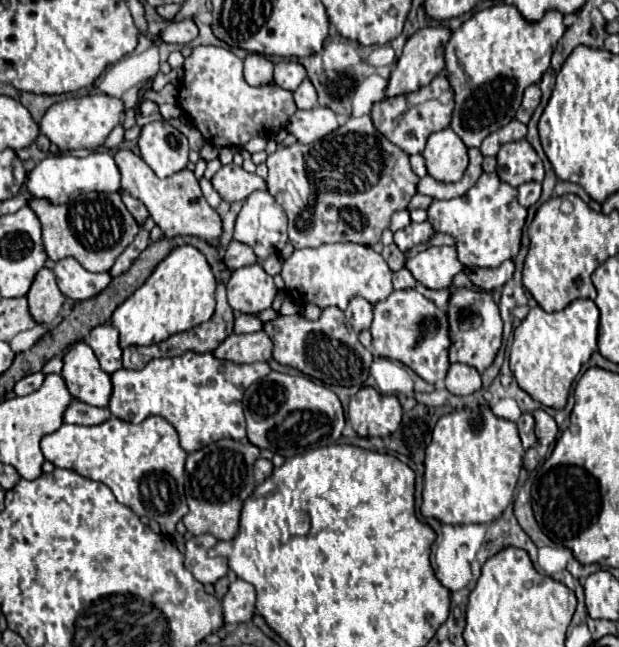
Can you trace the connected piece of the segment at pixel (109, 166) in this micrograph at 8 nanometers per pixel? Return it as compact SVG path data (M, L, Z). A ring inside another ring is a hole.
M96 150L86 158L49 154L34 166L34 170L28 172L26 190L32 194L32 198L44 198L52 204L66 204L68 200L74 200L78 194L84 194L84 192L118 192L120 170L112 154L106 150L104 152Z

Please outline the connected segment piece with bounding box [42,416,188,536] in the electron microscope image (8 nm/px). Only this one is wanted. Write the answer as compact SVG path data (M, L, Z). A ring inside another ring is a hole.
M114 416L100 426L64 424L58 432L42 438L42 452L58 468L68 468L90 480L104 482L120 504L138 516L156 520L166 536L176 532L178 520L188 512L184 498L186 452L180 448L174 426L162 416L150 416L142 424L120 422Z

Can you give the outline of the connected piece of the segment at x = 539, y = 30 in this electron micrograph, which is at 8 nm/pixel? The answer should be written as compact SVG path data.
M496 4L476 12L452 32L444 52L444 68L456 102L450 128L466 148L478 148L490 132L506 126L514 118L524 88L536 84L550 66L552 44L560 40L566 30L562 18L560 12L552 10L546 12L542 20L528 24L514 6Z

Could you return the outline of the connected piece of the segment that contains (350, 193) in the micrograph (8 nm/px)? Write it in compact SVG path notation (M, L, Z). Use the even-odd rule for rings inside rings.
M350 116L346 120L346 124L338 126L334 132L330 132L328 136L324 136L320 142L314 142L314 144L294 144L294 146L288 146L288 148L282 148L278 146L278 150L268 156L266 160L268 164L268 178L266 178L266 184L268 184L268 192L274 196L274 200L286 210L288 214L288 238L292 242L294 248L316 248L316 246L322 246L322 244L330 244L330 242L356 242L356 244L366 244L366 246L374 246L376 242L380 242L380 234L384 228L390 226L390 218L396 210L404 210L406 204L410 202L410 198L416 194L416 184L418 184L418 176L410 170L410 164L408 164L408 154L404 154L404 150L400 150L396 144L388 142L372 124L372 118L370 116L360 116L360 118L354 118Z

